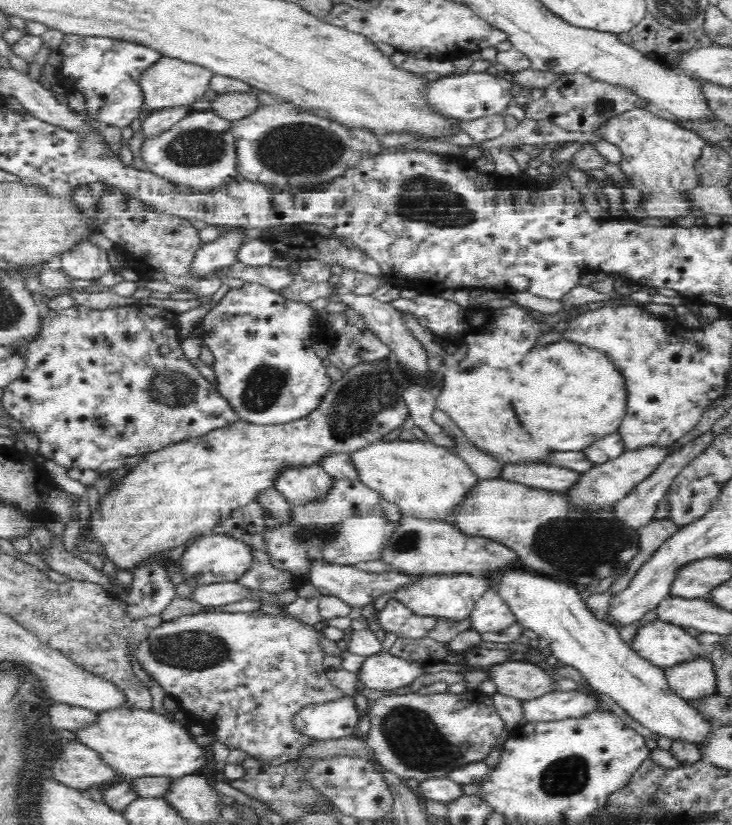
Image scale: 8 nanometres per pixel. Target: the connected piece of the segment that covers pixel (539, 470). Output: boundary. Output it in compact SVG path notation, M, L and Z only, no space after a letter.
M546 462L544 464L505 464L501 478L516 480L529 486L568 492L578 487L584 471Z

